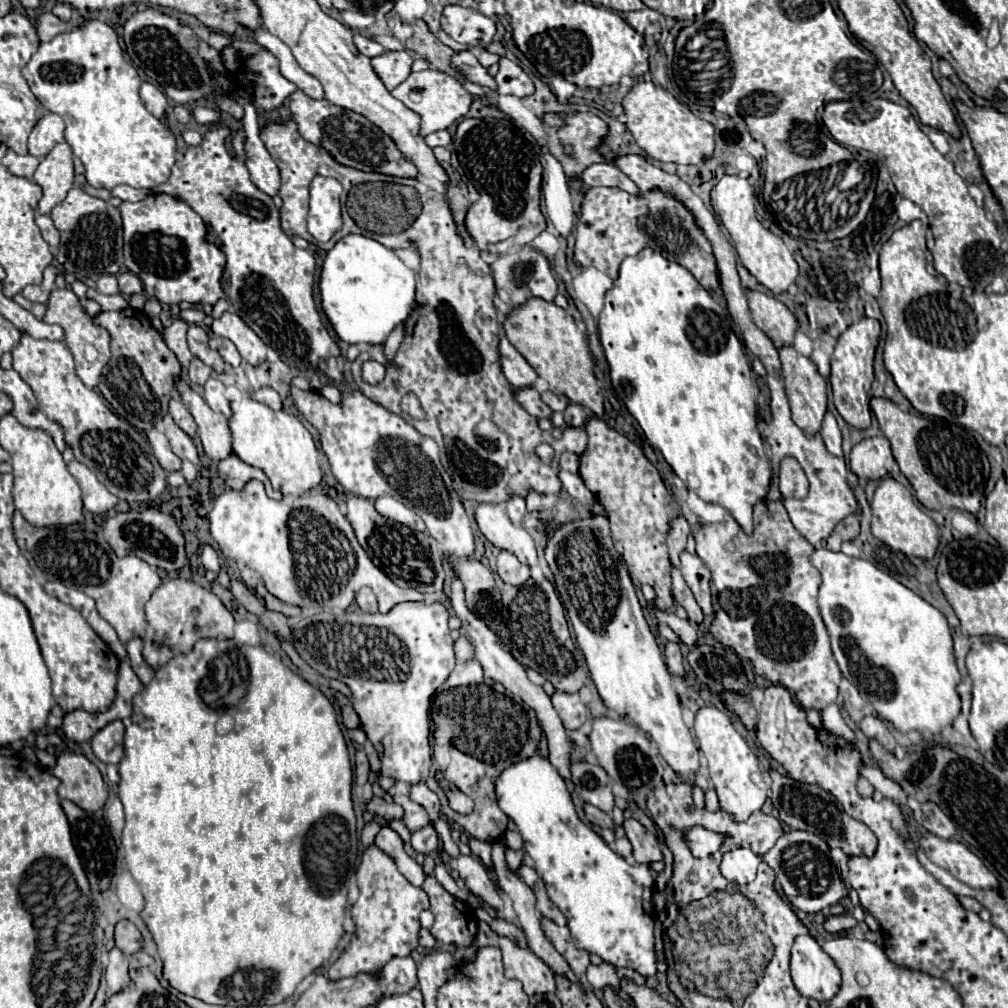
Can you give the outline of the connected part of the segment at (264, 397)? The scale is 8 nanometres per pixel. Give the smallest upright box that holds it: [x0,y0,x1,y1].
[250,387,282,411]

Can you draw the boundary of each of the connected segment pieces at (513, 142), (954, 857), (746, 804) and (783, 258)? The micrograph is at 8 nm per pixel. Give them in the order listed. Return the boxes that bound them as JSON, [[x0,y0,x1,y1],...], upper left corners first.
[[454,119,546,253],[920,835,998,889],[694,707,768,821],[712,175,798,295]]

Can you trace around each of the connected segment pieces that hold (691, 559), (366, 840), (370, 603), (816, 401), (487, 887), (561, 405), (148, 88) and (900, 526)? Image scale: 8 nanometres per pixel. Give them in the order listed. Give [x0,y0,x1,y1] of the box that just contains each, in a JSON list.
[[680,551,714,617],[360,821,380,847],[356,587,378,613],[780,347,828,437],[456,855,504,909],[540,391,568,411],[140,81,168,119],[872,477,940,559]]

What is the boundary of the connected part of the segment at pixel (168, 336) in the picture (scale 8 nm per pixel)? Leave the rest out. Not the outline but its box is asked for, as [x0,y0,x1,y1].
[162,319,192,371]

